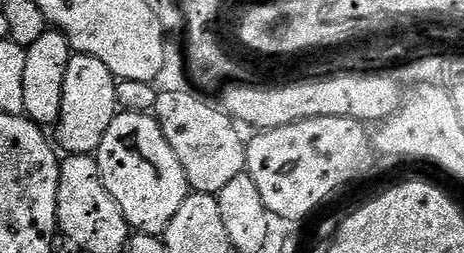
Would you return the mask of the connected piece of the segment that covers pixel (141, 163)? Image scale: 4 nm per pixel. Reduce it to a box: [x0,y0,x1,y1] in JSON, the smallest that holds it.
[95,110,191,235]

